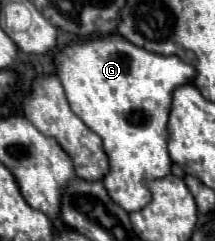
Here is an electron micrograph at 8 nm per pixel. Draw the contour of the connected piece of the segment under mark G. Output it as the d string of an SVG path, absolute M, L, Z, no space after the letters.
M111 34L77 42L57 54L57 76L65 88L71 110L101 136L111 170L103 178L115 204L127 212L151 202L149 184L171 174L167 152L167 120L175 88L191 84L197 70L177 56L161 56Z

